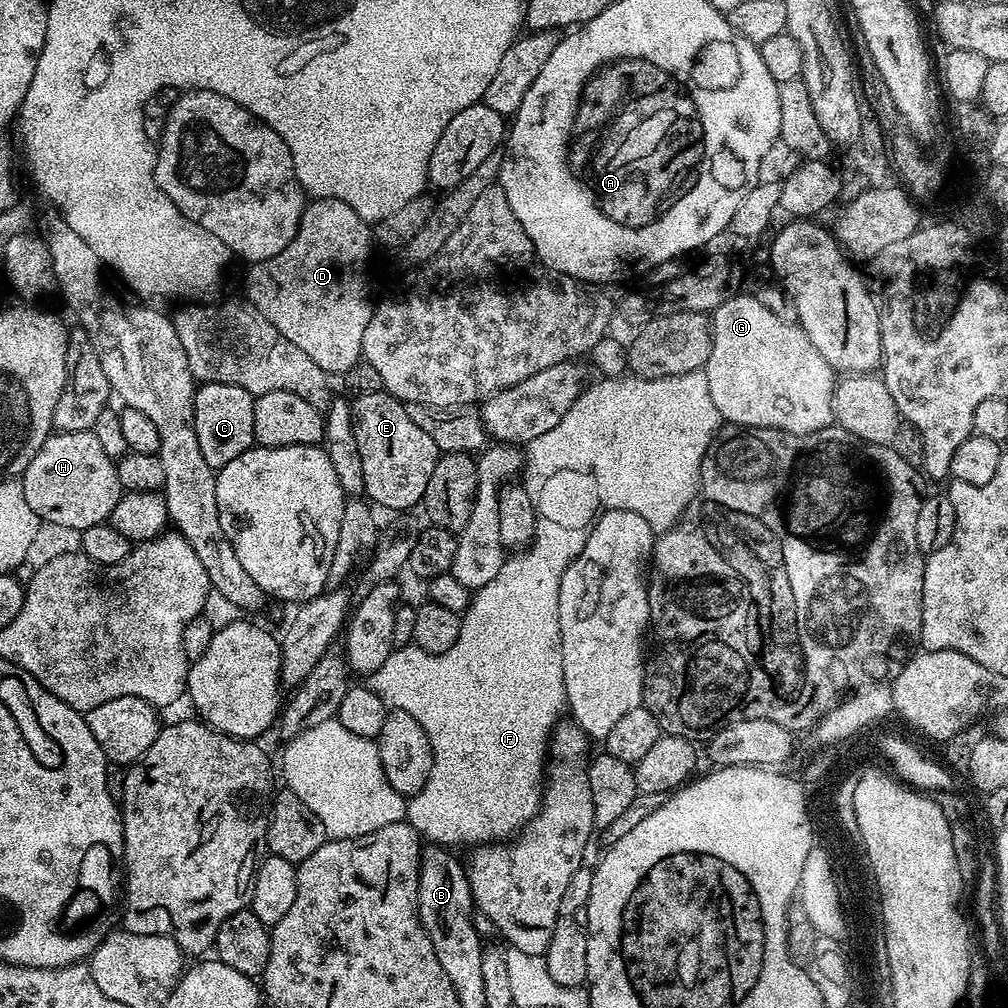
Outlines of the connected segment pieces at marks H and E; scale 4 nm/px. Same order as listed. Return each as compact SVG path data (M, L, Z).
M57 431L42 442L42 450L30 458L30 466L26 466L22 483L26 502L30 502L30 510L40 516L43 523L57 526L73 527L84 532L90 526L105 523L111 517L114 506L118 506L122 489L116 473L117 461L102 450L102 442L98 442L95 431L66 433Z
M387 392L359 394L351 401L354 437L362 458L365 488L363 495L384 508L412 508L426 494L426 482L434 474L441 451L421 427L410 420L405 405Z

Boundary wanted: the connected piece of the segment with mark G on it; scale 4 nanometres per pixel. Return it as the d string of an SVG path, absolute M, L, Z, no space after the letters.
M733 294L711 313L710 331L712 349L702 371L710 398L727 423L741 424L744 428L776 428L780 432L794 434L810 434L833 423L832 395L838 383L837 377L830 362L826 362L826 358L814 350L814 342L810 342L799 323L770 314L770 310L766 310L755 295Z

